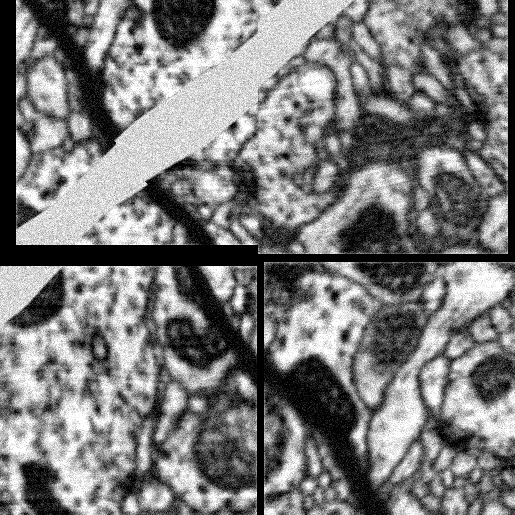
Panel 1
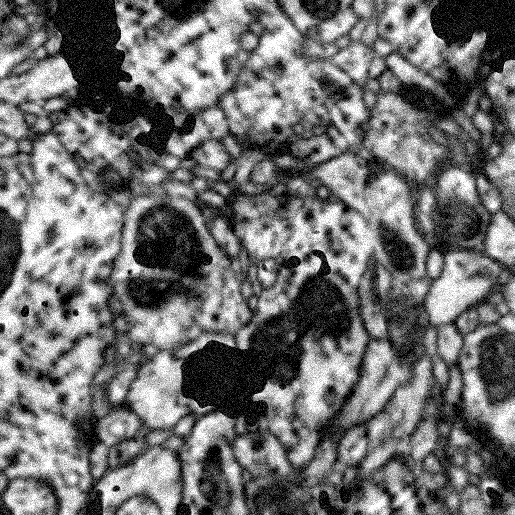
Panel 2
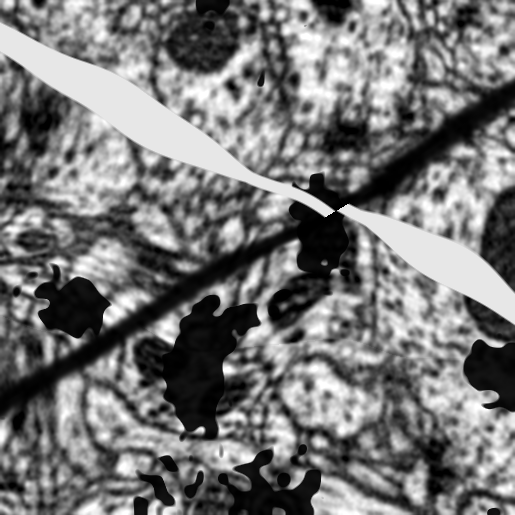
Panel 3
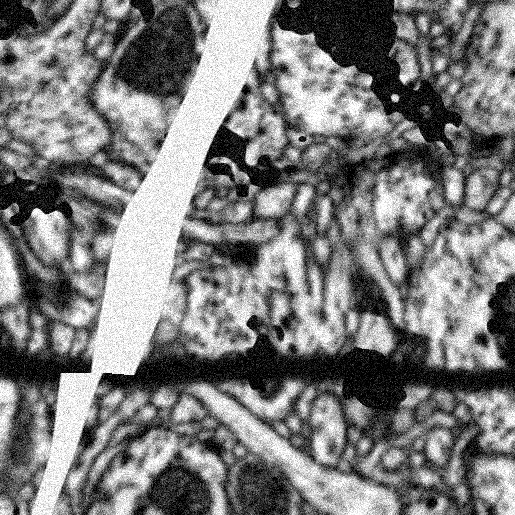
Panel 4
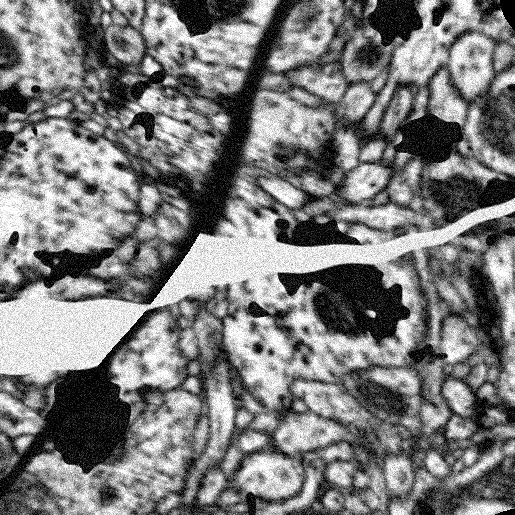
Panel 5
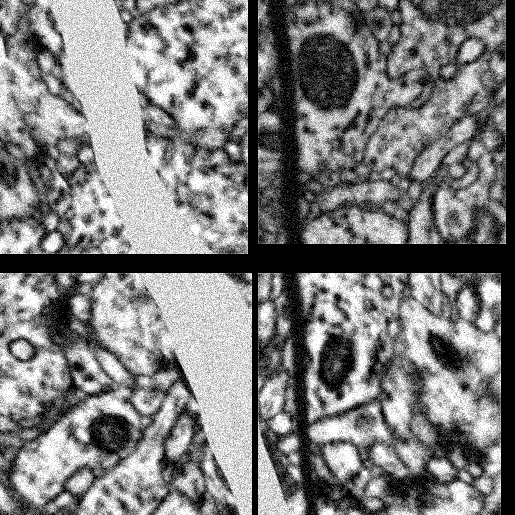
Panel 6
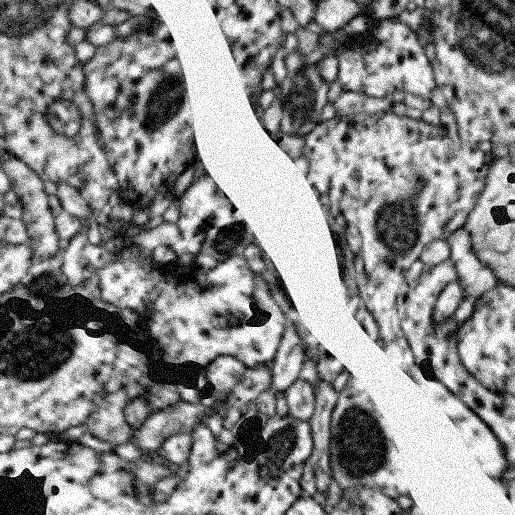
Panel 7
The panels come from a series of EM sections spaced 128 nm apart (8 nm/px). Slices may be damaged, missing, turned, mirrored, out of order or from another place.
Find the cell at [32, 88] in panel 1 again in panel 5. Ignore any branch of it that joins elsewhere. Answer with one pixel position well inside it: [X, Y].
[127, 44]

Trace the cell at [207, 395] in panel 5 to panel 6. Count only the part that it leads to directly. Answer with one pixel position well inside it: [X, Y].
[424, 164]

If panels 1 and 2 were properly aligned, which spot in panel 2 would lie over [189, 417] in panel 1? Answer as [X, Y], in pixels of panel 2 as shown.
[155, 359]

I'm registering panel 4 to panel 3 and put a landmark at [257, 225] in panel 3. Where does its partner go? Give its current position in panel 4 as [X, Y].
[276, 206]

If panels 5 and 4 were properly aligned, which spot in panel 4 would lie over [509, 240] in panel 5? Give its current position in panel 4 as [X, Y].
[236, 493]

